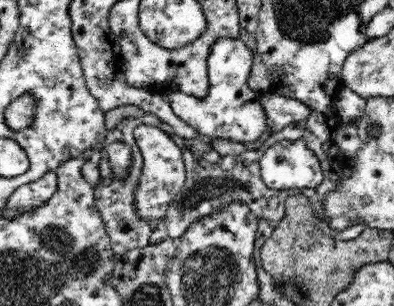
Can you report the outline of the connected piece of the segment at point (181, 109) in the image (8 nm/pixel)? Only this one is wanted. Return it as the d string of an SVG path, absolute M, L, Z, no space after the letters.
M217 38L211 46L207 69L209 89L206 96L198 97L184 93L166 95L172 110L178 118L189 124L198 134L212 139L226 139L234 142L255 142L268 135L264 109L259 93L254 92L247 82L252 66L252 51L240 38Z

